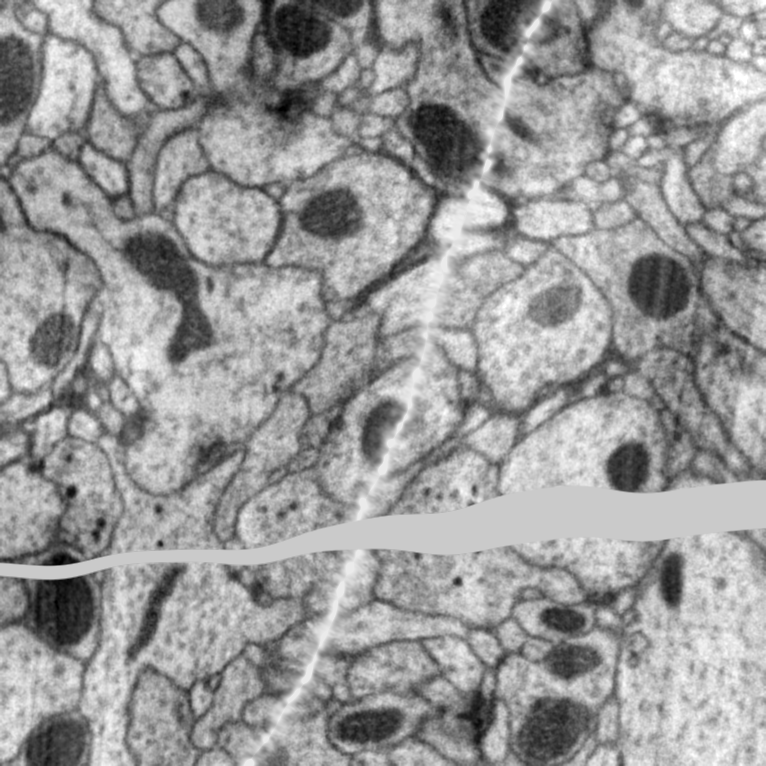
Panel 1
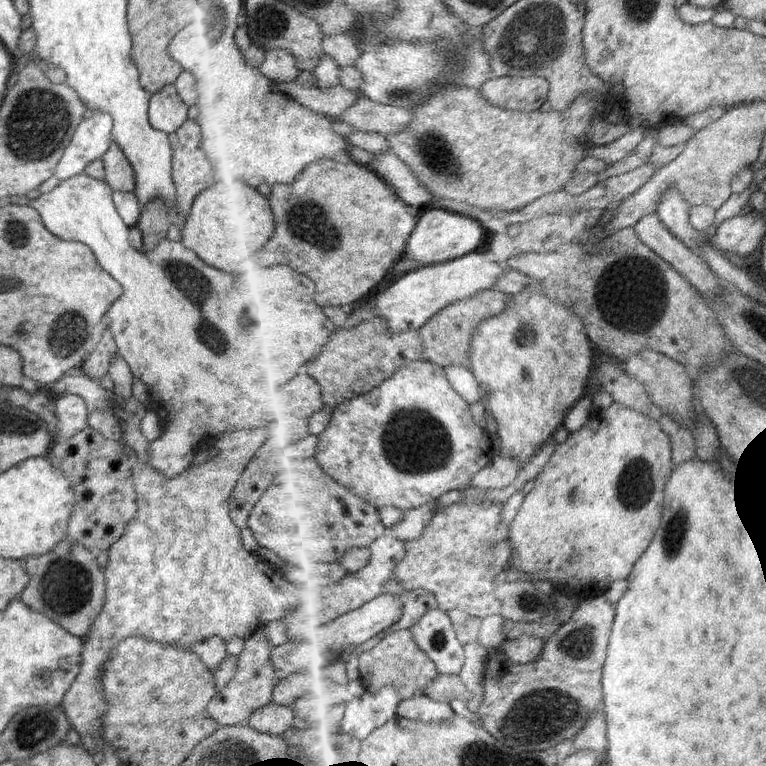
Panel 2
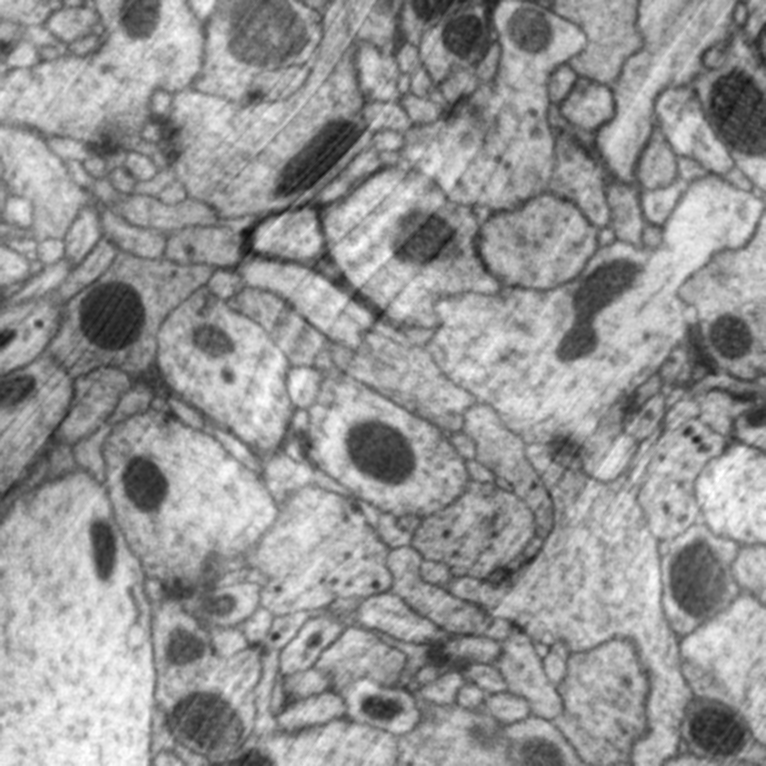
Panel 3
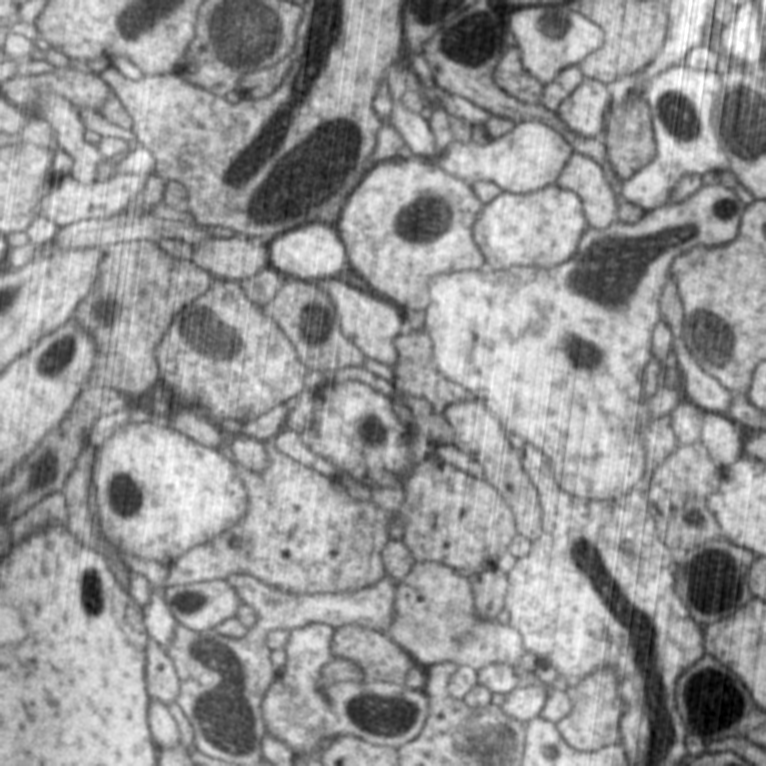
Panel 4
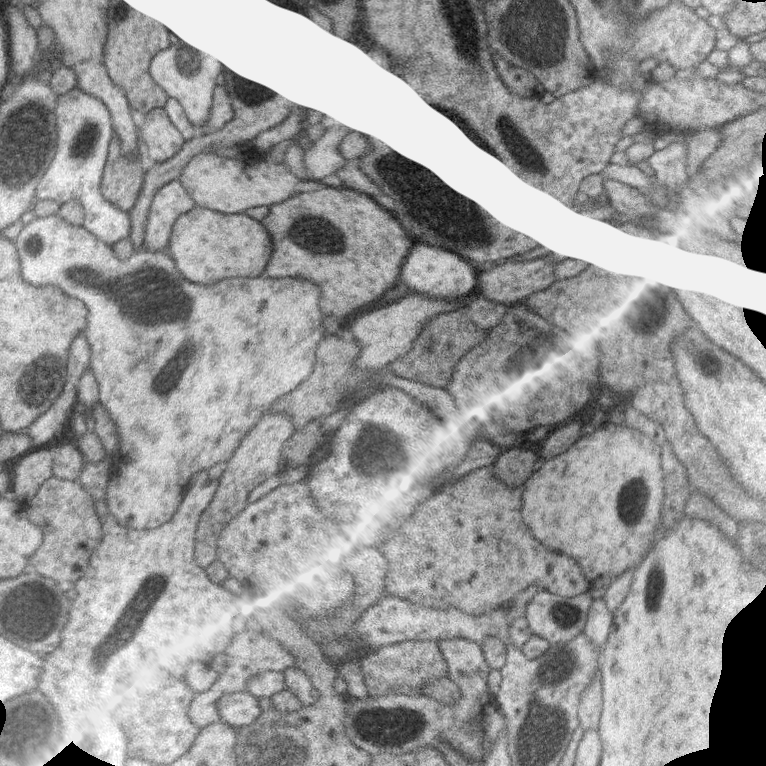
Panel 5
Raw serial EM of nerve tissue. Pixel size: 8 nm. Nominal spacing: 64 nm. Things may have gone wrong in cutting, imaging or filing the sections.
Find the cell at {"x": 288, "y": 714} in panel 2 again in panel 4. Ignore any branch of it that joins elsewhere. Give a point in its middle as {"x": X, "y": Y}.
{"x": 524, "y": 704}

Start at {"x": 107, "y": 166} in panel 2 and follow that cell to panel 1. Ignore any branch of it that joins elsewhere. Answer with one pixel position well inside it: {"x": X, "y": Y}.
{"x": 111, "y": 132}

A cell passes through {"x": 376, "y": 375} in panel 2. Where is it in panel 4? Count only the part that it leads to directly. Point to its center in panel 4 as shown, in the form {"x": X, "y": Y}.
{"x": 415, "y": 376}

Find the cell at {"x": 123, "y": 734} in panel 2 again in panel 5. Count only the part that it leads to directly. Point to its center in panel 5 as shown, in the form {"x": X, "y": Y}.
{"x": 155, "y": 715}

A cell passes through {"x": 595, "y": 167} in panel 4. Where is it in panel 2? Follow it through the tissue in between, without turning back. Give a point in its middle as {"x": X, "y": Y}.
{"x": 191, "y": 172}

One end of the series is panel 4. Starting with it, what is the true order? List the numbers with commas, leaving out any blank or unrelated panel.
4, 5, 1, 3, 2

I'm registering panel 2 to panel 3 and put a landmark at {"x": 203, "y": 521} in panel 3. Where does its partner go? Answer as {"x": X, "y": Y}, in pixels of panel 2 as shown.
{"x": 583, "y": 522}

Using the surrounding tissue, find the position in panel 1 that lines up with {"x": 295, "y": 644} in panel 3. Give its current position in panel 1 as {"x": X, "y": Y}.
{"x": 466, "y": 658}

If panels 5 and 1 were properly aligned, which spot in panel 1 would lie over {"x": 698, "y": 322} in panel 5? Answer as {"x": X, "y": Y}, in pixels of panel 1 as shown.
{"x": 711, "y": 306}

